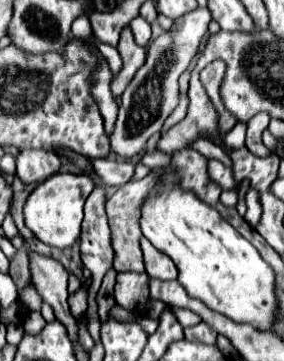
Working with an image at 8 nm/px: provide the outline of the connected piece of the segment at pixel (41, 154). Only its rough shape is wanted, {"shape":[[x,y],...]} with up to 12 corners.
{"shape":[[24,149],[16,157],[16,175],[40,183],[62,167],[46,149]]}

